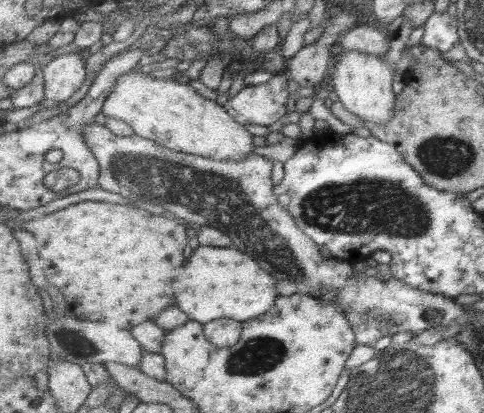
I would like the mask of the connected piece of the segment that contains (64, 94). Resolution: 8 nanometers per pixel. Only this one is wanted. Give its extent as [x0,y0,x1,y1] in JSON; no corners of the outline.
[43,53,89,100]

